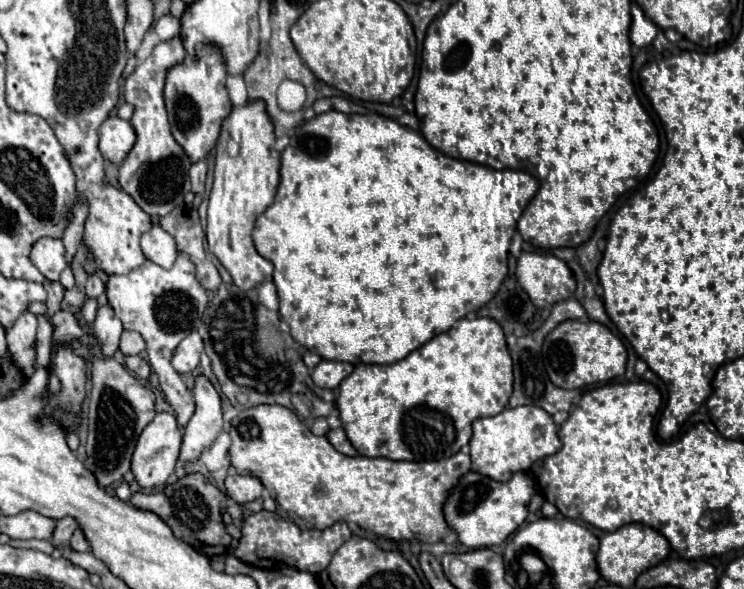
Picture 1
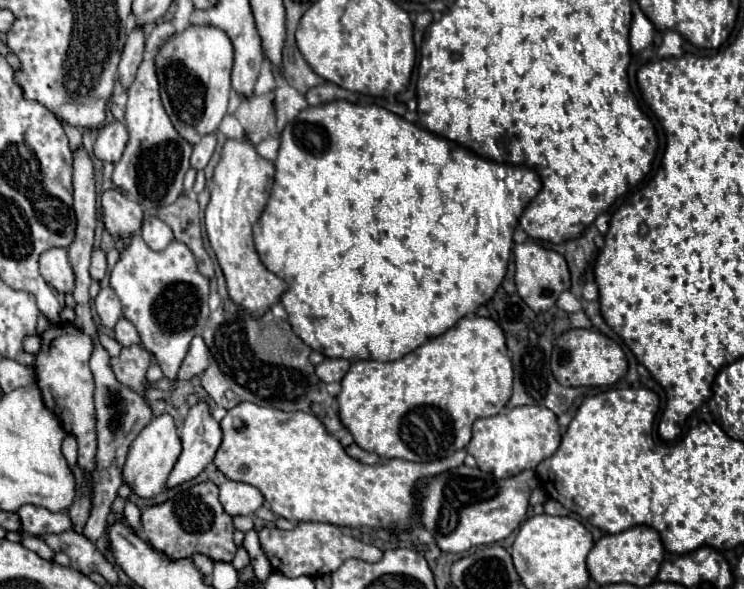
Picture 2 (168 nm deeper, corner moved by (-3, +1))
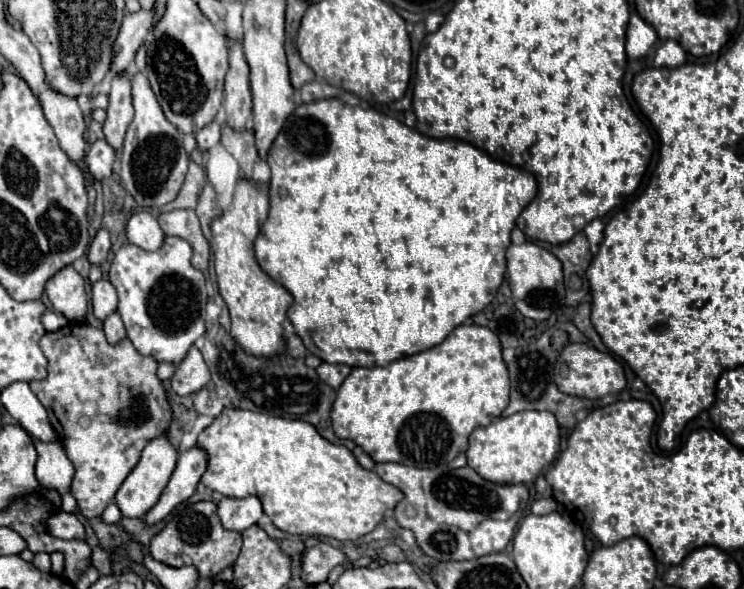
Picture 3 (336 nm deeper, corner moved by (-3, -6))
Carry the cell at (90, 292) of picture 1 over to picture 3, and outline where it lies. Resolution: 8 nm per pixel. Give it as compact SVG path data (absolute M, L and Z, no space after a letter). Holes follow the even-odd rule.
M99 230L97 236L93 238L91 246L89 246L89 262L91 264L103 264L107 260L107 254L109 254L109 248L111 248L111 242L109 242L109 232L107 230Z

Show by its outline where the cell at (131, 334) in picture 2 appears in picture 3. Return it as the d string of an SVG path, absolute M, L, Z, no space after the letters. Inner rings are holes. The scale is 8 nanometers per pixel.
M111 314L111 318L107 318L103 322L103 332L107 336L107 342L111 342L111 344L117 344L127 338L127 332L125 332L125 326L123 326L119 314Z

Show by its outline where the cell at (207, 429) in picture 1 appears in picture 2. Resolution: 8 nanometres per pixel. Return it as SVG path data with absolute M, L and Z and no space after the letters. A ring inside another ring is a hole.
M207 403L191 407L181 427L183 451L167 479L165 487L177 487L185 481L195 479L215 457L221 445L221 427L211 417Z

